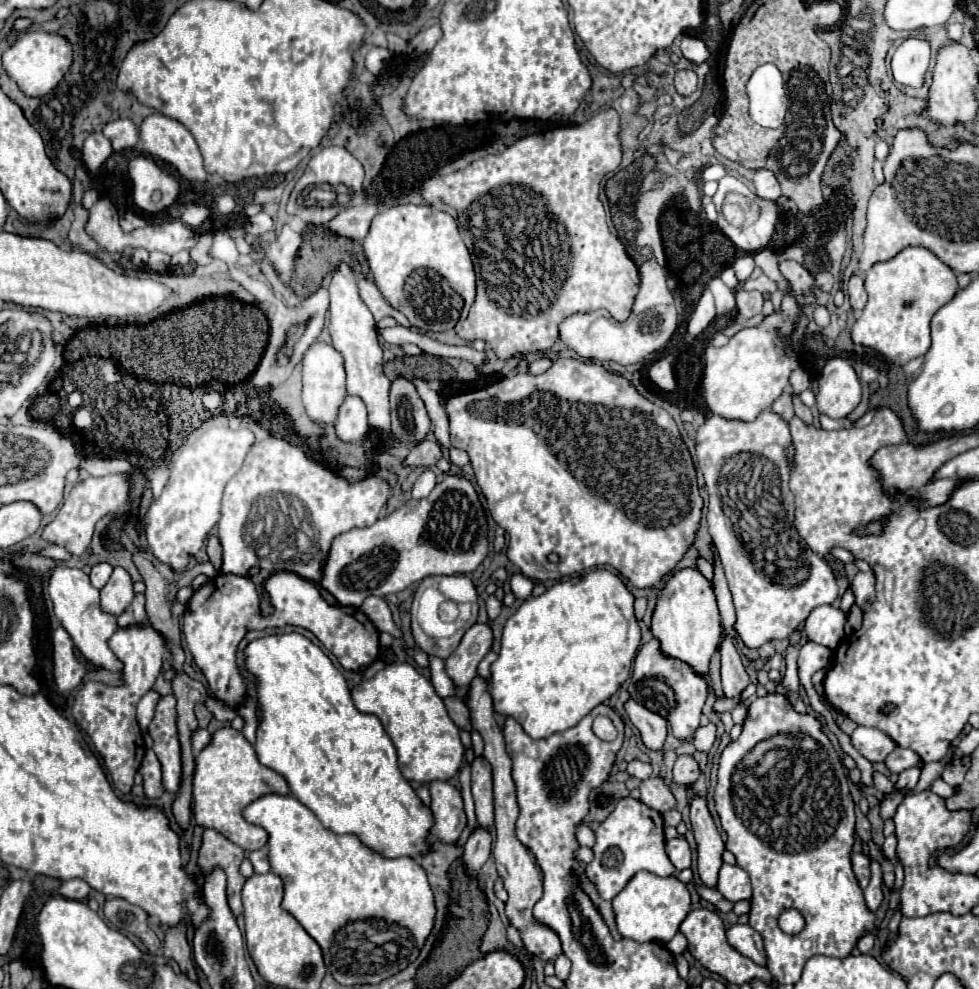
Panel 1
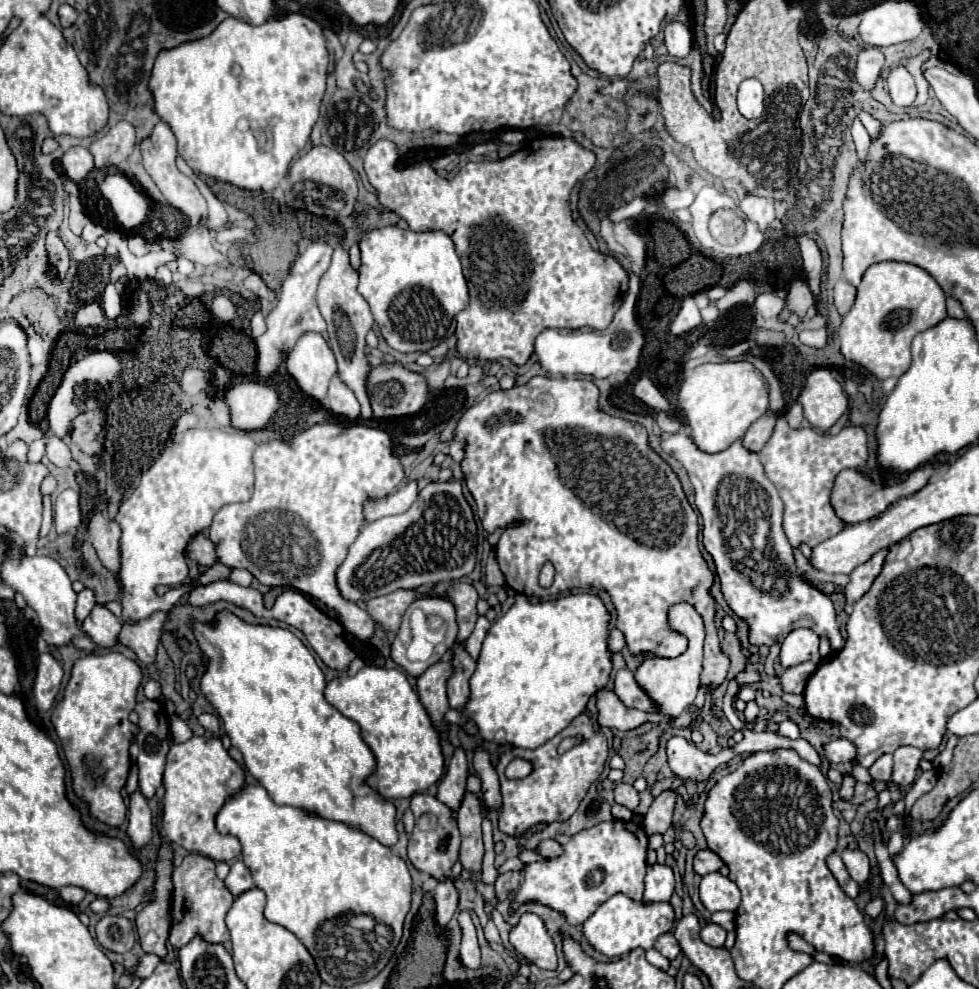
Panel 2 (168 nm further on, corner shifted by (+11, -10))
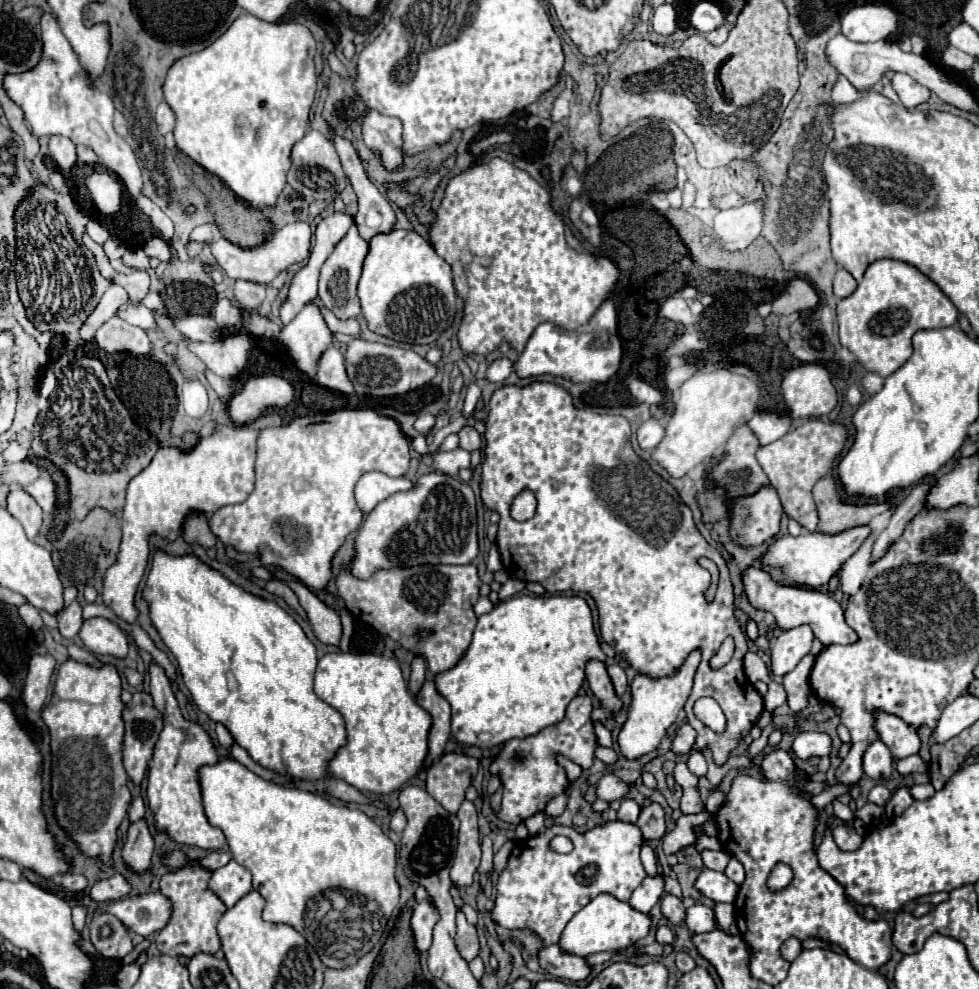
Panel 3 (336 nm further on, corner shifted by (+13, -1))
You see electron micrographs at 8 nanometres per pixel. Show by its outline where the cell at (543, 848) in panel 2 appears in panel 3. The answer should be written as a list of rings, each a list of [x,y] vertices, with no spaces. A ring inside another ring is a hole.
[[[542,813],[532,815],[532,817],[530,817],[530,819],[526,819],[524,823],[526,823],[526,827],[528,827],[530,835],[542,835],[542,833],[546,831],[546,825],[544,825],[544,815],[542,815]]]

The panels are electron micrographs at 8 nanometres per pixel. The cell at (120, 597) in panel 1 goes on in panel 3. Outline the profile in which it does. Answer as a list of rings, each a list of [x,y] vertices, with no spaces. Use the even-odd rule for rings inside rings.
[[[104,617],[86,619],[80,629],[80,639],[86,645],[86,649],[98,655],[126,657],[128,653],[128,639],[122,633],[122,629]]]

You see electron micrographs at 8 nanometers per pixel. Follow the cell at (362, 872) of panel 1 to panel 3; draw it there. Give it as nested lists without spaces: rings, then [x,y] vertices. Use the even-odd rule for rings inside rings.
[[[222,759],[212,767],[200,769],[202,801],[210,825],[224,831],[232,857],[250,869],[252,887],[266,899],[264,919],[272,923],[288,923],[296,931],[304,931],[304,907],[308,900],[328,889],[346,889],[374,900],[384,915],[390,915],[400,899],[396,881],[396,845],[382,829],[358,809],[332,805],[324,797],[304,789],[294,789],[262,779],[234,759]]]

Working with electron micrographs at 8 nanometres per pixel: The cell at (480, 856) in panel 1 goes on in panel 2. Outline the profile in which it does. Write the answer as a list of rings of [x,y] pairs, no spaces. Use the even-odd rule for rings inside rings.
[[[444,880],[436,886],[434,890],[434,904],[436,904],[436,916],[434,916],[434,922],[436,922],[436,928],[444,930],[448,926],[448,922],[456,916],[458,912],[458,890],[452,886],[450,880]]]

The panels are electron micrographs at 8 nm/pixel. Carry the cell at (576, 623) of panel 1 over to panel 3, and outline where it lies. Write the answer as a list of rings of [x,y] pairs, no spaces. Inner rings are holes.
[[[516,595],[502,601],[490,613],[478,617],[472,643],[460,663],[438,675],[436,689],[452,707],[452,735],[466,745],[490,749],[510,739],[522,739],[540,733],[544,727],[564,719],[568,703],[580,691],[588,661],[606,661],[592,623],[592,611],[578,595]]]

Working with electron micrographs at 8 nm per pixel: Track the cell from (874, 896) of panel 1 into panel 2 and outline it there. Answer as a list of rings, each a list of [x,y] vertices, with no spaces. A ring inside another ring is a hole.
[[[844,850],[842,854],[842,860],[846,864],[846,870],[850,872],[850,876],[864,884],[868,880],[868,874],[870,874],[870,862],[868,862],[868,856],[862,852],[862,850]]]

